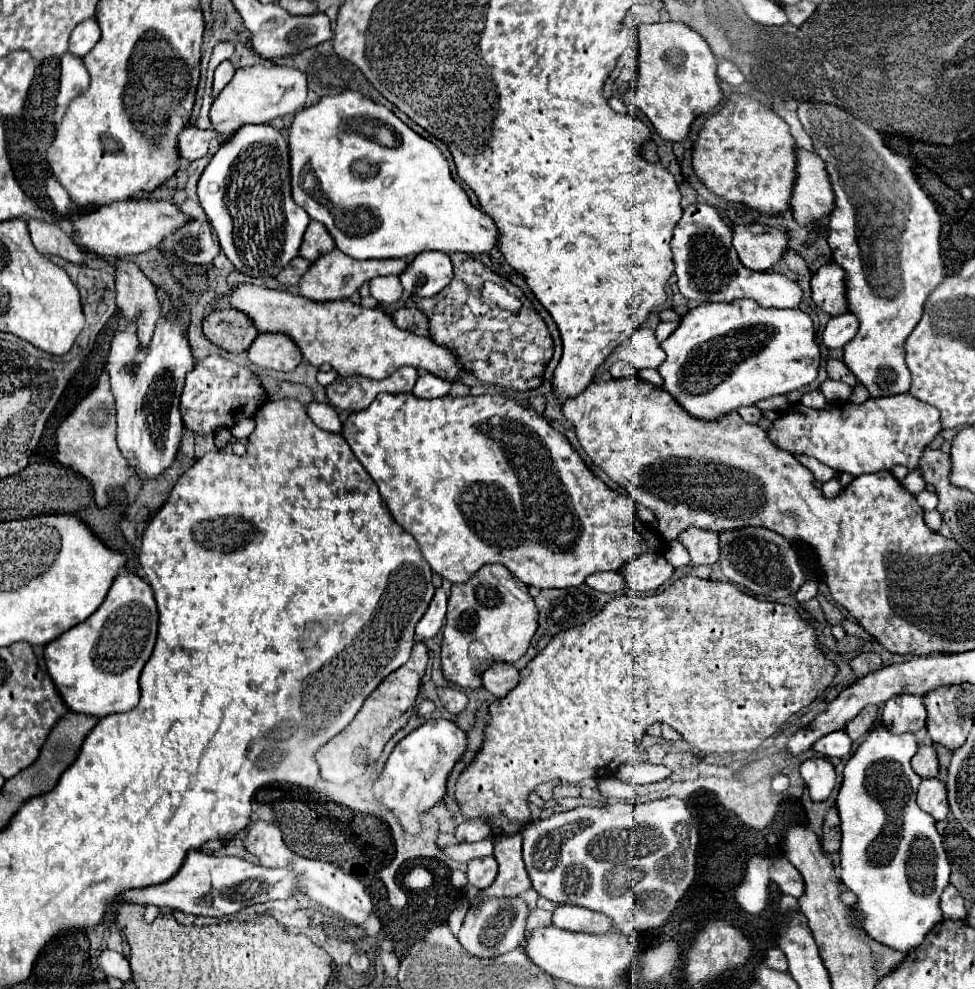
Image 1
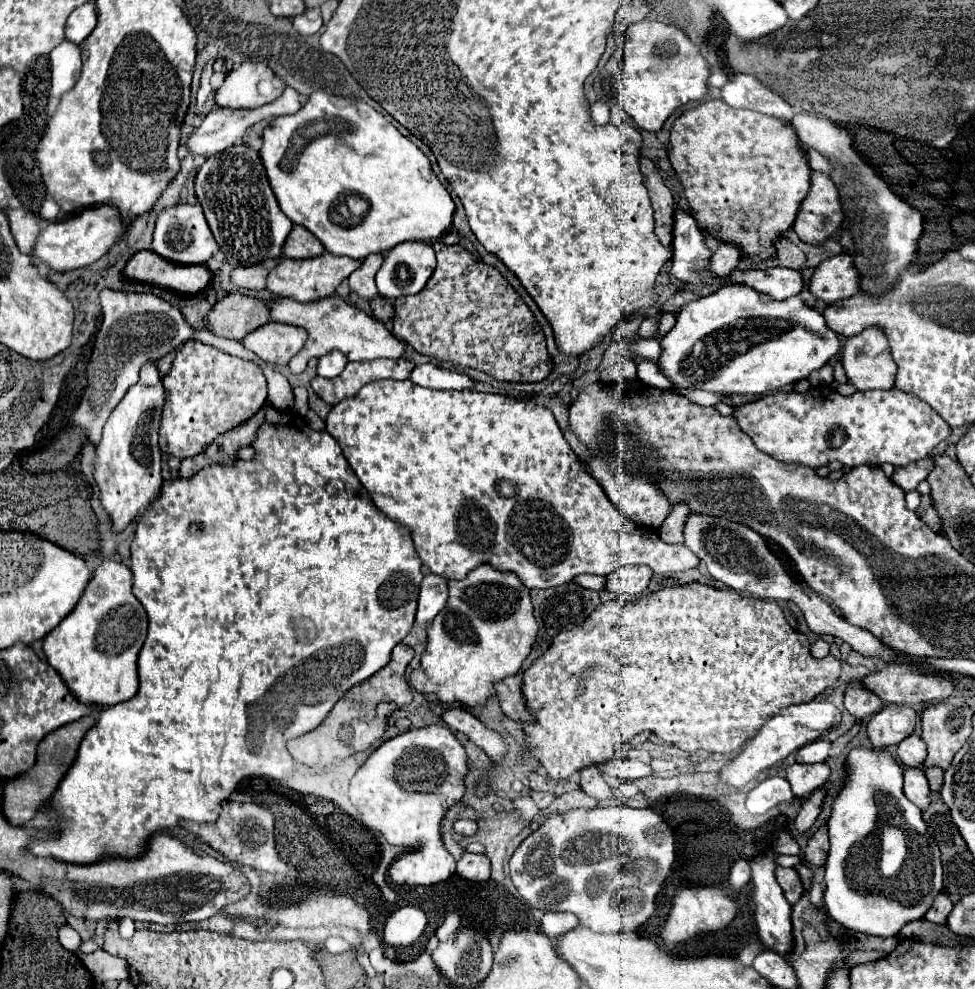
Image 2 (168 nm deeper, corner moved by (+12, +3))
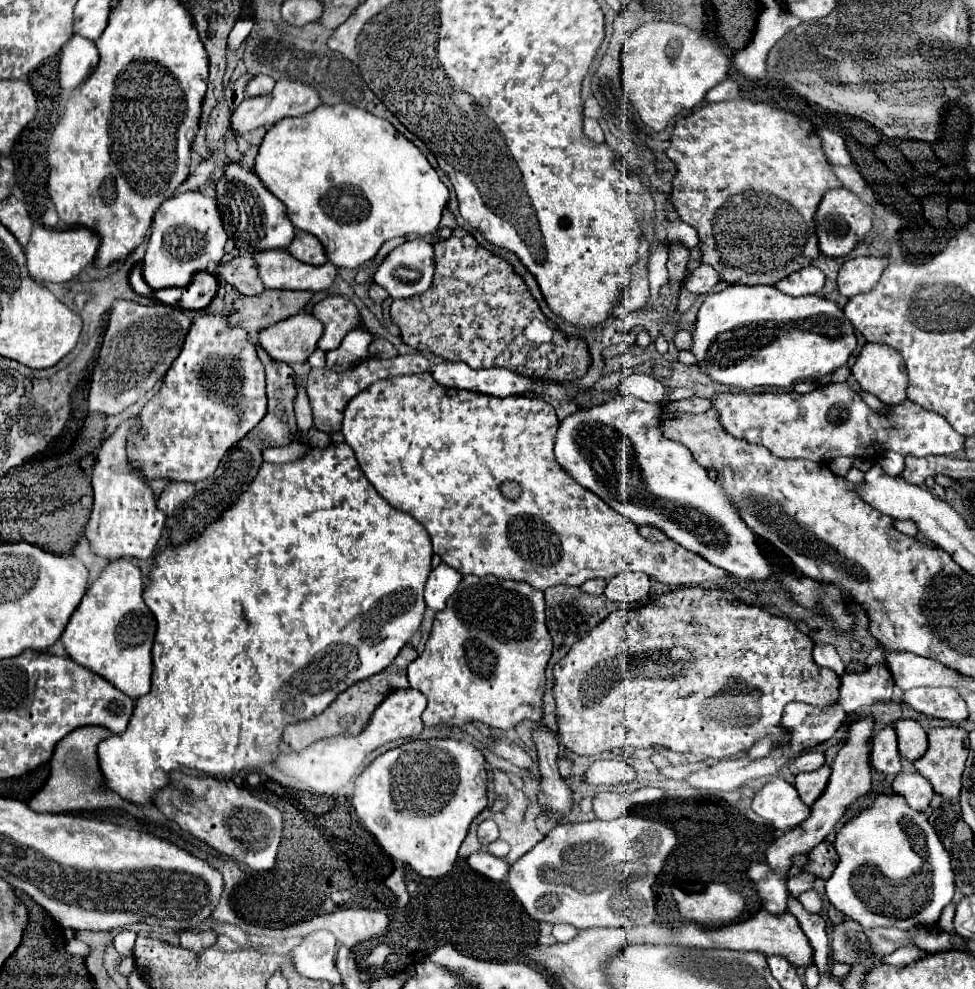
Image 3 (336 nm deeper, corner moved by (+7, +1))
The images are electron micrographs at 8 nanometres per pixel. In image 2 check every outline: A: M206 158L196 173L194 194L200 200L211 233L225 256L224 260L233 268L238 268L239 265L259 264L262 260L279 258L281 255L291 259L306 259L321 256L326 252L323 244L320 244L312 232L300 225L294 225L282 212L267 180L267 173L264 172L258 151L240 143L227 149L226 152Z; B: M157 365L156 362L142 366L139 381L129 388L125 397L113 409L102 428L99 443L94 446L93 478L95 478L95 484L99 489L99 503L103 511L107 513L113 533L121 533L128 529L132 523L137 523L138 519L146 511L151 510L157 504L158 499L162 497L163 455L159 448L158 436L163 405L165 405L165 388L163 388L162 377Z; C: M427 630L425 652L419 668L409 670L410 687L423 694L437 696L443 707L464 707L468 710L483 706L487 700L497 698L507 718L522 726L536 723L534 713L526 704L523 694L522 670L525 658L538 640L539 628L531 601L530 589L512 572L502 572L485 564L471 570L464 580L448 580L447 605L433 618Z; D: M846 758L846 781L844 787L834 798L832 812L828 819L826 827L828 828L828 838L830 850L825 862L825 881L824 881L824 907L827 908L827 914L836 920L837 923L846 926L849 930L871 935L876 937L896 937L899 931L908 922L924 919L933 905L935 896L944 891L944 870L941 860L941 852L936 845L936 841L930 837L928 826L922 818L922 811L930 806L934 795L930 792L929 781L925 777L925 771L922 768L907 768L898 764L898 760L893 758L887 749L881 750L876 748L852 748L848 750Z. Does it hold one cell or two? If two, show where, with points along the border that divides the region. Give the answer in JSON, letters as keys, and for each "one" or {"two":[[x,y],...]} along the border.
{"A":{"two":[[293,224],[282,244],[282,254]]},"B":"one","C":{"two":[[520,673],[507,676],[501,680],[494,687],[496,696]]},"D":{"two":[[904,769],[902,771],[902,791],[910,801],[922,810]]}}

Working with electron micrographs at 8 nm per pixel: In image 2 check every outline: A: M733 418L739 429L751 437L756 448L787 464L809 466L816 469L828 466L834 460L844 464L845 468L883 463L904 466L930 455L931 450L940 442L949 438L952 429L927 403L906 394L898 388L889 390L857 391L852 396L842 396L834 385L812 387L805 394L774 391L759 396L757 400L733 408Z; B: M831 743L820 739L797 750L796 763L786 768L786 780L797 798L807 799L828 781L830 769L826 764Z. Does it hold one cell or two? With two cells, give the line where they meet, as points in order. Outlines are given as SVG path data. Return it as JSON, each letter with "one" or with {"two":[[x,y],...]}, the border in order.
{"A":"one","B":{"two":[[825,762],[810,763],[796,763]]}}

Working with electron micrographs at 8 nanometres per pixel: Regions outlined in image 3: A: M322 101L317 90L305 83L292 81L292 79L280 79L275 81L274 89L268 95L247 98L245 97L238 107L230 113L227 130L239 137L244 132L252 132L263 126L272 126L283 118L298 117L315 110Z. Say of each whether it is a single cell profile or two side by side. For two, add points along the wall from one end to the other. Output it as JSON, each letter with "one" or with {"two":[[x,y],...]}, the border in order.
{"A":"one"}

